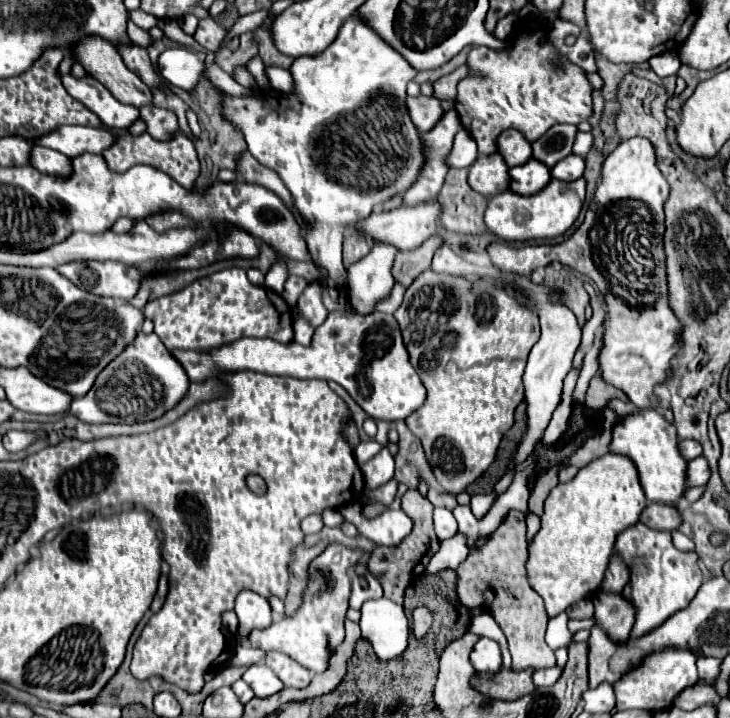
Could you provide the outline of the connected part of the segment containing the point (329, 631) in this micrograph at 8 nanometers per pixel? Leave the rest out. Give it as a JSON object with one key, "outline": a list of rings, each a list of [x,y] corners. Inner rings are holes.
{"outline":[[[330,544],[312,564],[310,564],[310,580],[304,594],[302,608],[292,616],[280,622],[274,622],[266,630],[252,630],[248,636],[248,644],[252,648],[260,648],[264,652],[278,650],[320,674],[328,668],[332,646],[338,646],[344,640],[344,618],[348,610],[350,598],[350,578],[348,568],[362,556],[362,552],[346,548],[342,544]]]}

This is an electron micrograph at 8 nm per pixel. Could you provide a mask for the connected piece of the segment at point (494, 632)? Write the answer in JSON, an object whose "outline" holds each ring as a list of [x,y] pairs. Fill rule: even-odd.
{"outline":[[[482,612],[482,614],[474,616],[471,620],[469,631],[481,637],[489,637],[499,642],[502,652],[502,663],[504,666],[511,668],[512,660],[506,637],[490,613]]]}

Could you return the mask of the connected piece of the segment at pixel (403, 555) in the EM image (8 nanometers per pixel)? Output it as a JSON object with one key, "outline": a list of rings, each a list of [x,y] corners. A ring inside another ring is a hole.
{"outline":[[[408,490],[402,496],[402,510],[414,518],[412,534],[406,536],[394,548],[376,546],[376,550],[372,552],[372,556],[368,560],[368,568],[370,568],[372,576],[378,578],[378,582],[383,588],[383,596],[400,605],[403,604],[405,590],[411,584],[413,577],[422,575],[426,564],[432,558],[432,554],[436,554],[436,550],[440,548],[440,540],[438,540],[438,536],[434,532],[434,526],[432,526],[434,506],[430,504],[430,500],[426,496],[422,496],[418,490]]]}

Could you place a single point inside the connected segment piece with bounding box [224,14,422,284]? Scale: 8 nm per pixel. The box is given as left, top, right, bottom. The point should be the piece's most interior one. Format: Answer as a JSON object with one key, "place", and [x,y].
{"place":[335,181]}

